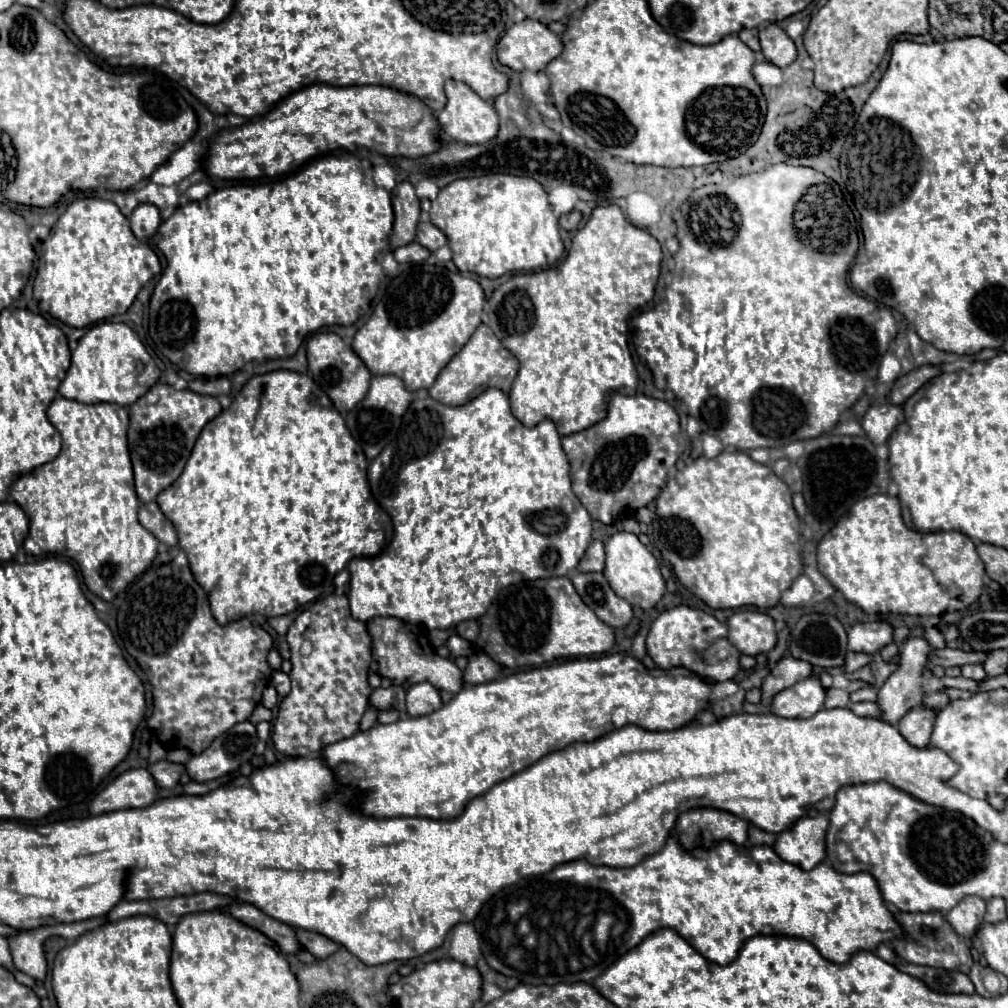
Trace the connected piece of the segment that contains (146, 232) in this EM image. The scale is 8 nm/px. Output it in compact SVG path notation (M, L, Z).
M139 204L131 214L131 230L139 240L147 240L155 234L161 224L159 210L153 204Z

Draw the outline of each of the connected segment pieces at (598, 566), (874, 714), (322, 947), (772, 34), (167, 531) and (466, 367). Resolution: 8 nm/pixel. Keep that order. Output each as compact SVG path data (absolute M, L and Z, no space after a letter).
M593 540L587 554L579 562L579 572L601 572L605 568L605 546L601 540Z
M859 702L859 704L851 704L849 710L857 716L869 716L869 718L879 718L881 710L875 702Z
M295 930L295 936L297 936L301 948L309 950L315 958L327 958L327 954L333 954L339 948L329 938L315 934L315 932L309 932L309 930Z
M769 24L759 30L759 40L761 40L761 50L763 56L773 62L779 68L789 66L797 58L797 50L793 40L781 30L777 24Z
M153 500L153 502L147 502L147 504L141 504L139 508L139 522L163 544L167 546L177 546L177 534L175 534L175 528L171 526L171 522L165 518L165 514L161 512L159 504Z
M481 324L471 336L471 340L461 348L461 352L453 356L453 360L441 370L435 384L429 388L429 396L447 406L461 406L479 396L487 388L499 388L505 394L509 394L517 372L519 360L507 348L503 348L503 344L489 326Z

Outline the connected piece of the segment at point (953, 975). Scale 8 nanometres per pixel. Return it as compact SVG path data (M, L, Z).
M897 962L895 964L901 972L921 980L927 984L933 992L939 994L973 994L973 982L969 980L967 974L959 970L943 970L943 968L931 968L931 966L917 966L909 962Z

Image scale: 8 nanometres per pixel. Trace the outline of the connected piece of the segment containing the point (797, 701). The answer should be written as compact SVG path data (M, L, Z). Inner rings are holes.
M817 676L799 680L795 686L779 692L773 698L771 712L783 718L811 718L823 708L825 688Z

